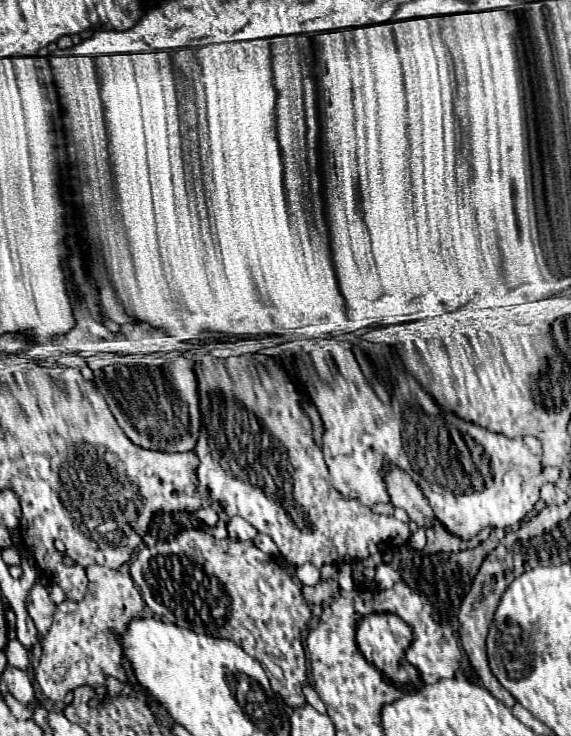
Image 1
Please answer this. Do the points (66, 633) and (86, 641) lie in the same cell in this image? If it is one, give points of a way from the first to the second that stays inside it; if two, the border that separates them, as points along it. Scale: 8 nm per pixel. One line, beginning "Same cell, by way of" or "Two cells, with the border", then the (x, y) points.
Same cell, by way of (77, 636)

